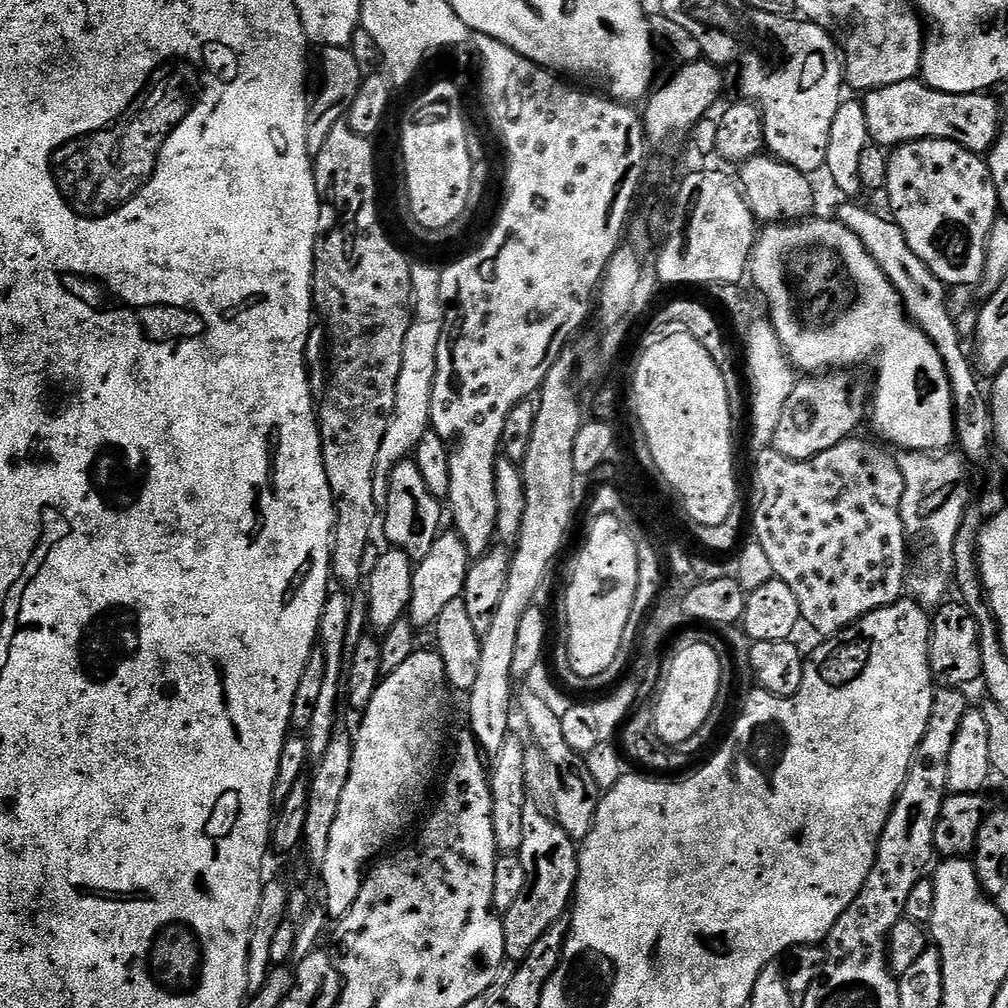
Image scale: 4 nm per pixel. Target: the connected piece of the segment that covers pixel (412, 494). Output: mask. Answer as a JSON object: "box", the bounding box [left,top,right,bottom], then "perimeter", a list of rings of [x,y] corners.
{"box":[382,459,442,562],"perimeter":[[[415,459],[398,462],[388,479],[388,497],[382,506],[382,528],[384,524],[384,536],[389,540],[387,543],[405,552],[414,562],[426,558],[430,546],[434,546],[436,537],[442,531],[440,508],[441,501],[436,500],[434,494],[430,494]]]}

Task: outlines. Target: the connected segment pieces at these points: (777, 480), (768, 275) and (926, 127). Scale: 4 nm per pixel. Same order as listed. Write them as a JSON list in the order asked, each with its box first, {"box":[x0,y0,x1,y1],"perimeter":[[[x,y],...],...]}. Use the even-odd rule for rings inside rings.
[{"box":[752,438,910,637],"perimeter":[[[849,438],[838,442],[838,446],[830,446],[822,454],[818,454],[809,460],[795,460],[786,458],[786,454],[778,454],[774,447],[759,449],[755,453],[756,469],[752,472],[752,488],[756,491],[756,509],[752,512],[752,528],[756,531],[755,543],[766,550],[770,558],[772,575],[775,579],[786,582],[790,590],[794,590],[794,598],[798,598],[798,610],[801,621],[809,624],[816,632],[821,632],[821,637],[835,636],[843,628],[848,628],[856,620],[861,620],[866,614],[870,614],[879,608],[890,606],[895,600],[901,599],[906,592],[906,577],[910,567],[910,549],[908,547],[908,536],[904,533],[902,522],[902,494],[904,493],[904,475],[900,469],[899,459],[887,452],[887,447],[879,448],[868,440],[856,440]]]},{"box":[750,218,956,454],"perimeter":[[[805,218],[791,222],[769,223],[765,227],[768,229],[765,232],[763,229],[757,235],[756,245],[752,247],[752,255],[750,257],[750,280],[752,276],[757,290],[764,295],[764,300],[768,303],[767,319],[772,321],[774,330],[780,339],[780,344],[787,352],[793,369],[799,370],[804,374],[819,374],[825,370],[847,369],[849,367],[847,364],[864,364],[867,360],[873,360],[876,363],[876,401],[870,404],[870,420],[872,416],[873,426],[889,440],[887,443],[889,445],[897,444],[897,449],[900,450],[927,452],[929,454],[936,454],[941,450],[951,449],[956,444],[956,411],[952,401],[950,378],[948,377],[942,354],[938,352],[934,342],[930,340],[926,333],[912,323],[908,313],[904,310],[904,302],[901,300],[898,290],[892,285],[890,278],[882,270],[882,266],[878,266],[878,262],[874,262],[874,258],[866,250],[866,246],[862,246],[858,234],[846,230],[846,226],[842,226],[839,219],[816,219]]]},{"box":[862,78,1002,154],"perimeter":[[[920,78],[876,88],[863,97],[862,103],[868,115],[871,143],[885,150],[895,149],[912,140],[949,140],[966,150],[984,154],[996,141],[998,121],[1002,116],[1000,104],[992,94],[950,94],[934,90]]]}]

